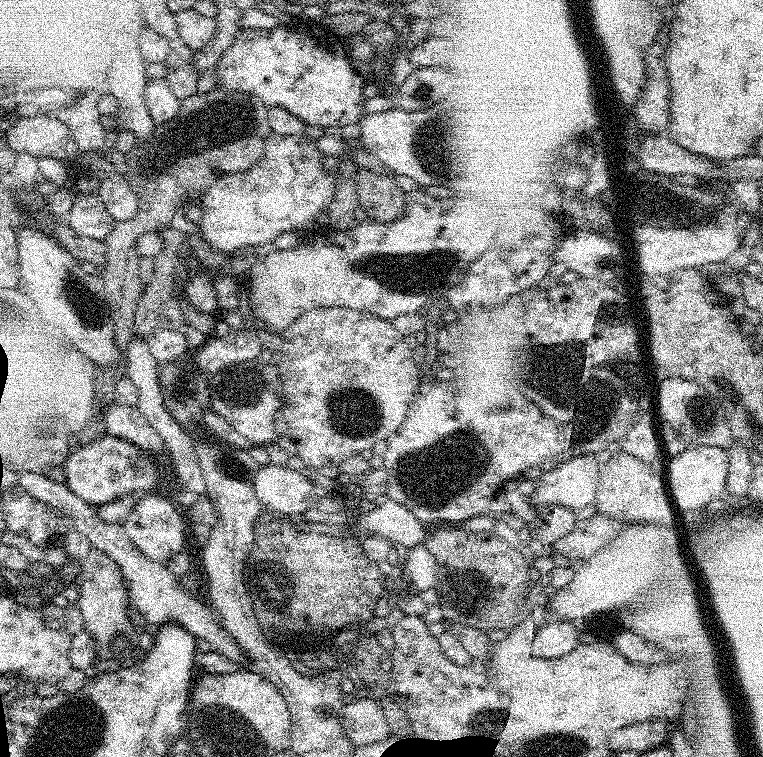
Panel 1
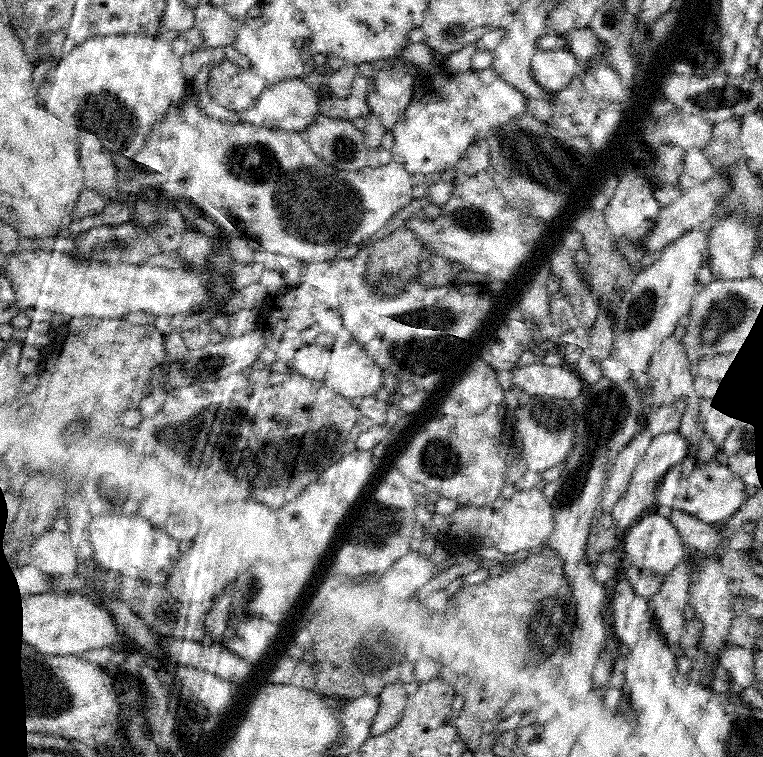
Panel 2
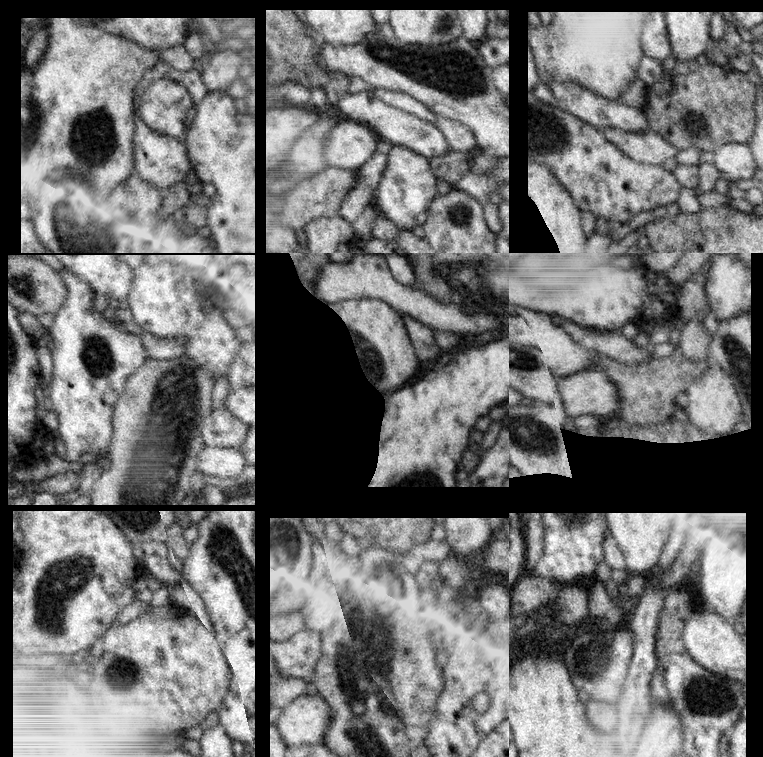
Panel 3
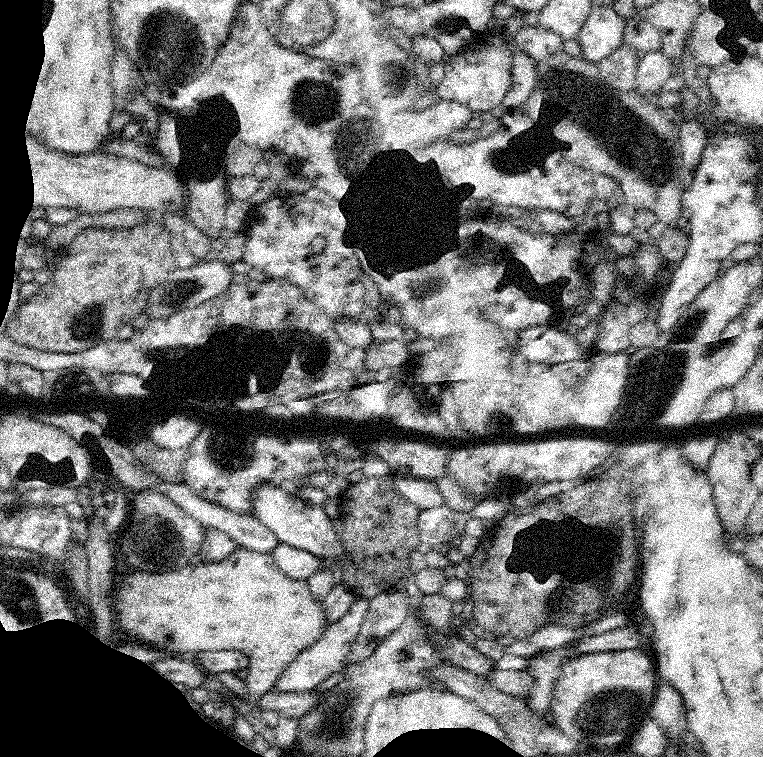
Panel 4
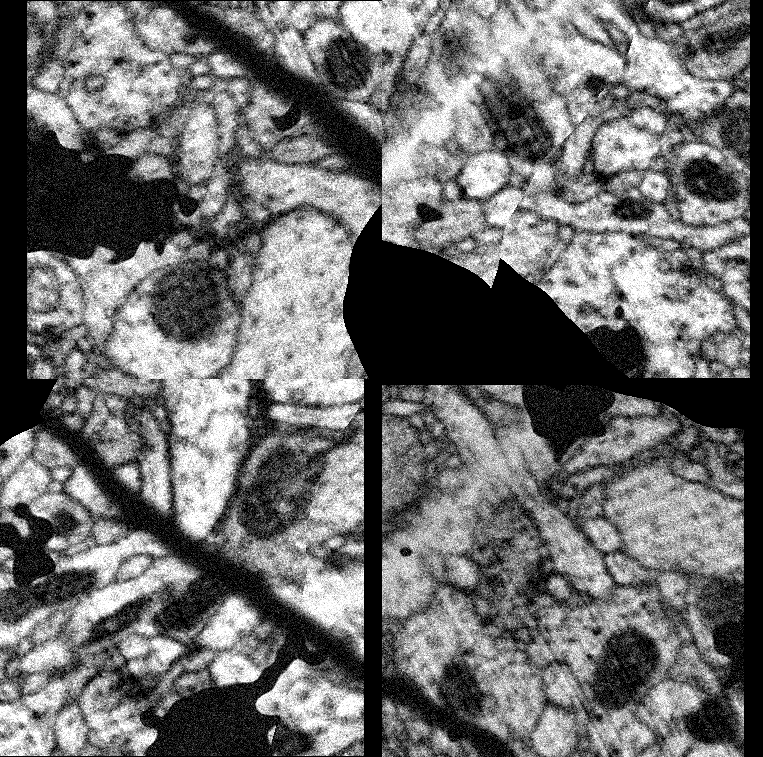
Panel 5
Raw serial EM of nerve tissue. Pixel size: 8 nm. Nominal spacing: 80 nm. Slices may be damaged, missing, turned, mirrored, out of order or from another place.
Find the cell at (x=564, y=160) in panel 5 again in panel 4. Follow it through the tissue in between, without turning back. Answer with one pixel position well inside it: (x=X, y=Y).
(x=524, y=72)

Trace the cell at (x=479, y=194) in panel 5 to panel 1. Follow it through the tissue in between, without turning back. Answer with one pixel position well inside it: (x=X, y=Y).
(x=196, y=31)

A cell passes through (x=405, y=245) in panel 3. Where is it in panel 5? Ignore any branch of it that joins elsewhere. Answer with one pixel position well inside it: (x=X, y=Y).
(x=29, y=481)

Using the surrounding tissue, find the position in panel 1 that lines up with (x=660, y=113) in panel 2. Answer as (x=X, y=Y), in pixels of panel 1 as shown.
(x=51, y=124)

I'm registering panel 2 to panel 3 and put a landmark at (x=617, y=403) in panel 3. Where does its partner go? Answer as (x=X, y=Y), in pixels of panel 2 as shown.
(x=745, y=229)

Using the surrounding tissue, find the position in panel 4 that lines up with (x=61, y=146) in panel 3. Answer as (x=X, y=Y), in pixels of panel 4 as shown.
(x=312, y=134)

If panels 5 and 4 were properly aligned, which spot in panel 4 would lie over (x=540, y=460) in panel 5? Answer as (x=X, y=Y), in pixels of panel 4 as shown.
(x=376, y=616)

